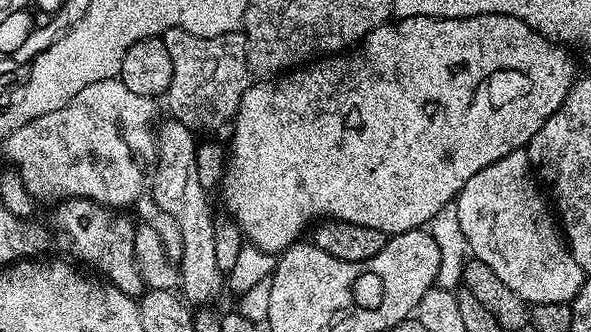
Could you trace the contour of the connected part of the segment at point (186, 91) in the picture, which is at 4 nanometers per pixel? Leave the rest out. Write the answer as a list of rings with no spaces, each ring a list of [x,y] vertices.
[[[172,28],[163,34],[167,54],[171,54],[171,86],[167,93],[172,119],[187,126],[194,134],[213,132],[230,123],[239,110],[239,102],[249,89],[251,73],[249,70],[249,43],[244,31],[228,32],[211,38],[191,34],[182,28]]]

